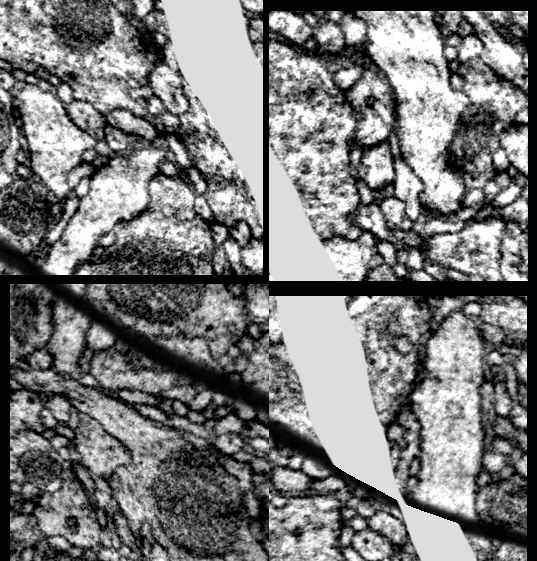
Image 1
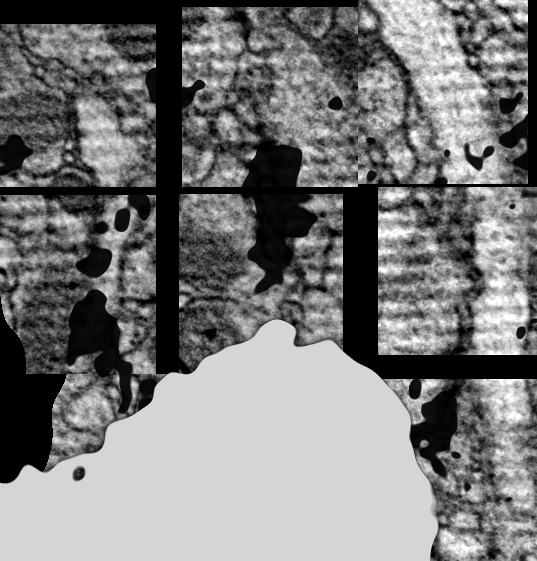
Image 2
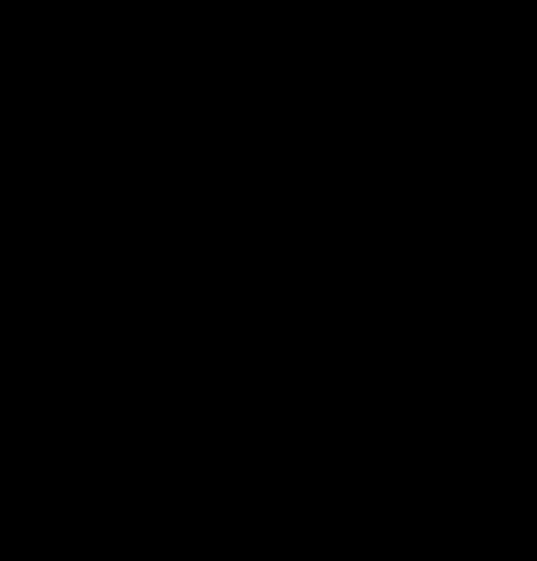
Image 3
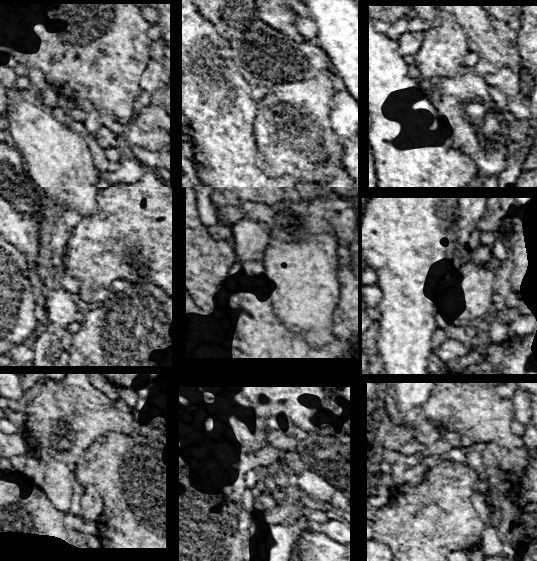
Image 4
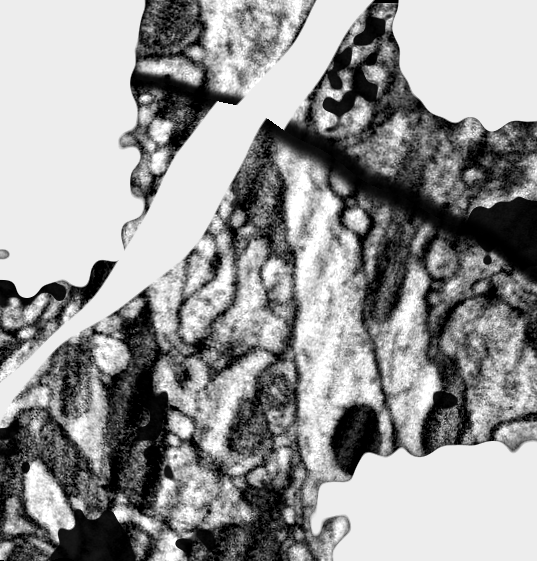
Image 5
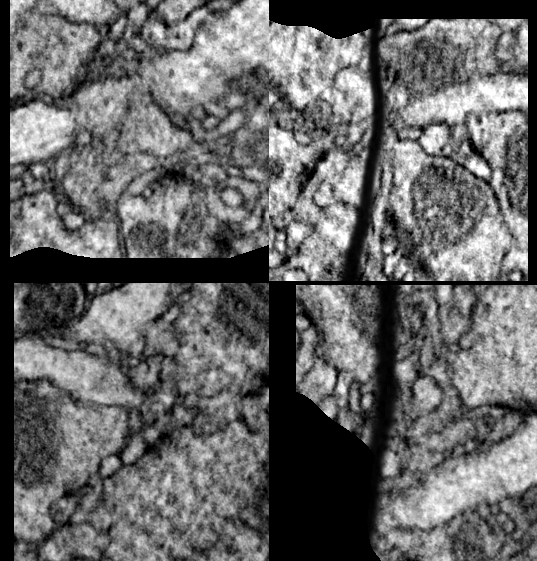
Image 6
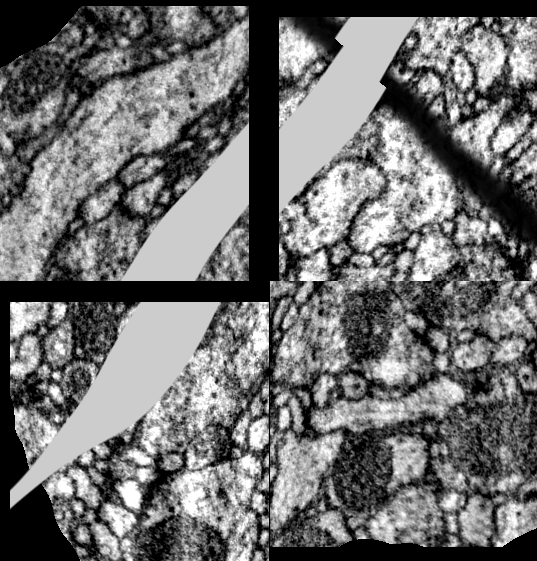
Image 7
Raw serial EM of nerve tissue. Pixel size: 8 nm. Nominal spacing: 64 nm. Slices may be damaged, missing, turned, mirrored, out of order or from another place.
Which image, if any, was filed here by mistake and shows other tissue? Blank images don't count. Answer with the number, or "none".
5

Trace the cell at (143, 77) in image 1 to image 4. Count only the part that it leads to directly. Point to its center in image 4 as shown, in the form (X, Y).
(83, 36)

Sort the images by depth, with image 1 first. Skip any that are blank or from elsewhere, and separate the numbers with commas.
1, 6, 2, 7, 4

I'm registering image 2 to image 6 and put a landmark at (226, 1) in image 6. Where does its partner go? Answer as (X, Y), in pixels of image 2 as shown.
(410, 108)

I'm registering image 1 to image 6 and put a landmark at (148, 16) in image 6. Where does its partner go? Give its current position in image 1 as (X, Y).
(381, 212)

